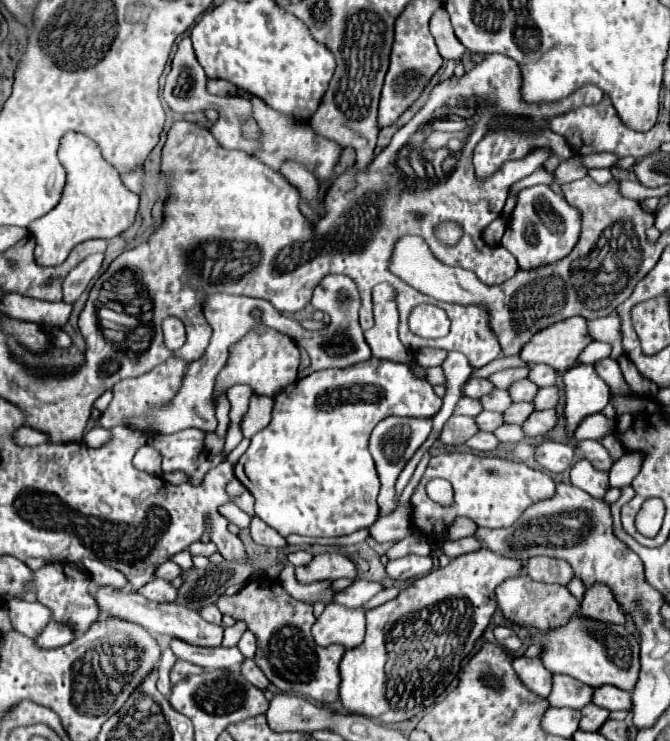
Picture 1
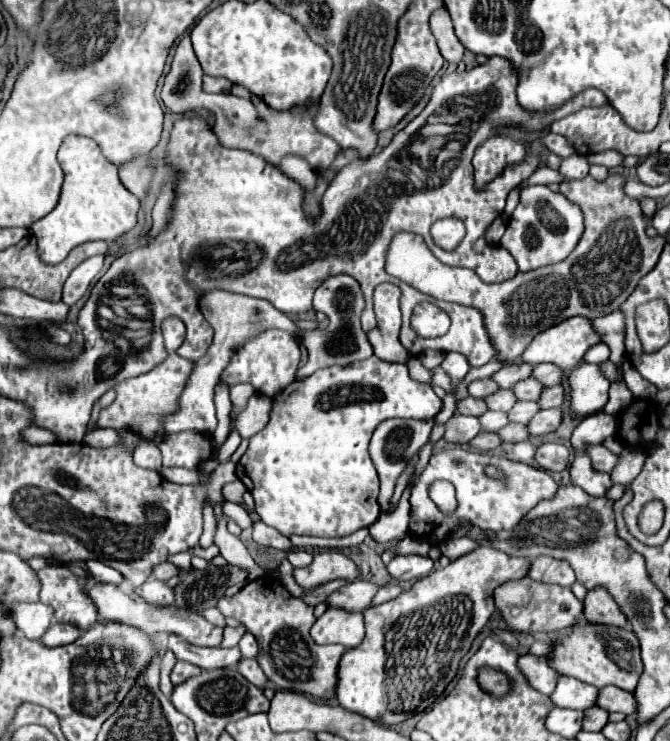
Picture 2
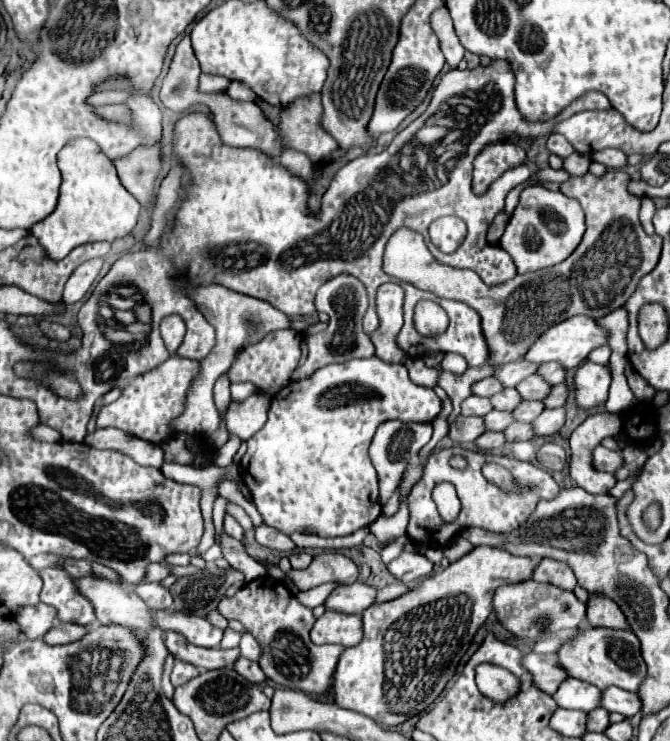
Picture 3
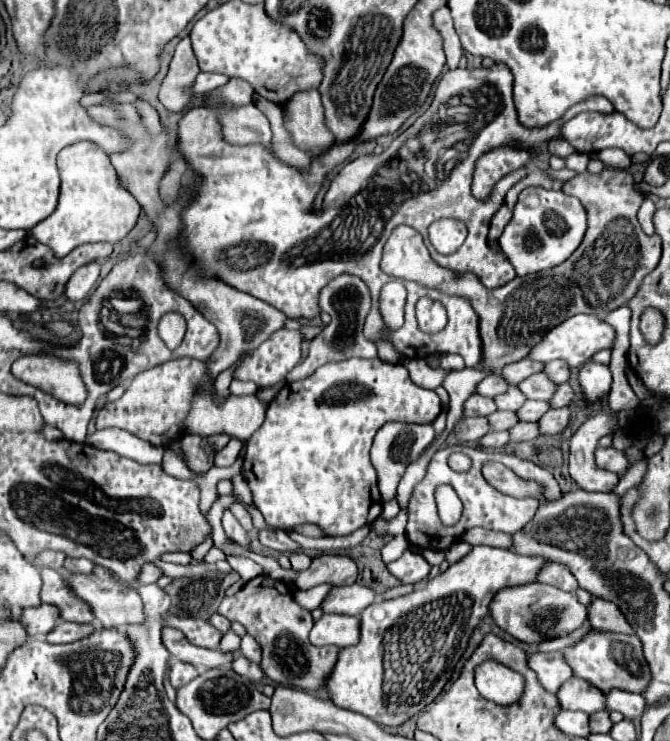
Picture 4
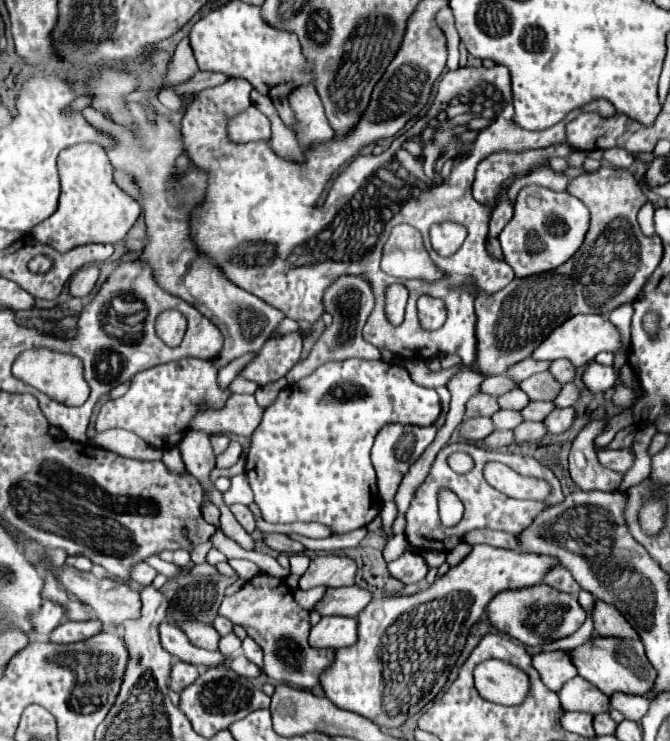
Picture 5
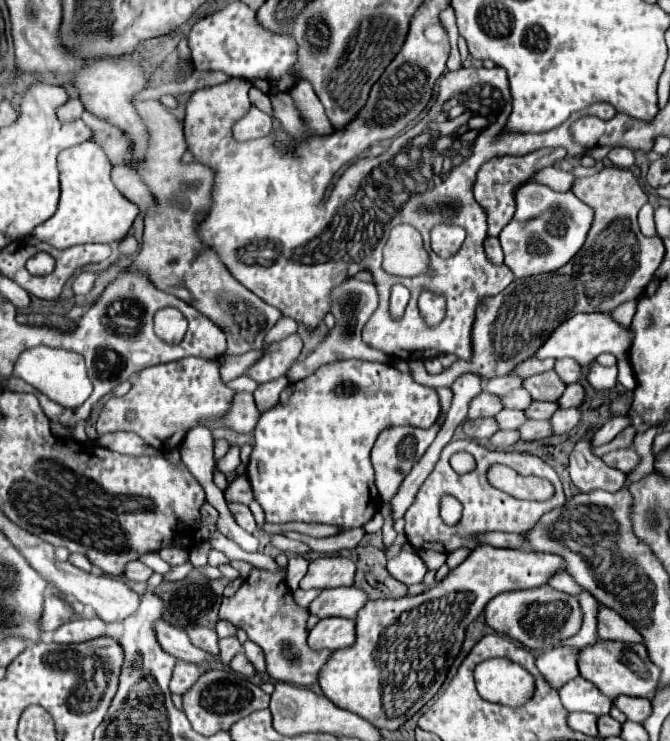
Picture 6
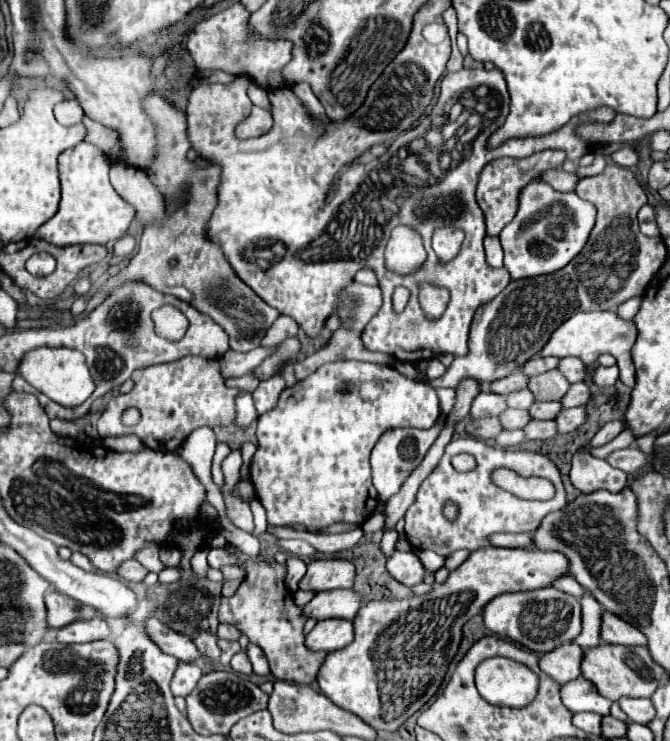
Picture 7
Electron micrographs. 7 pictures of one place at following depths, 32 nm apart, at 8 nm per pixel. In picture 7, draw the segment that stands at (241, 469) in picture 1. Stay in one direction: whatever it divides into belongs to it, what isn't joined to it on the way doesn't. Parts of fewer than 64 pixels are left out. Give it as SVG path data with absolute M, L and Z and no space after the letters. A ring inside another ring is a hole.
M344 360L324 364L320 370L310 374L306 380L296 382L280 394L276 408L258 418L256 428L256 454L250 464L250 480L256 496L260 498L268 524L306 524L308 528L324 528L334 522L364 524L378 506L376 488L372 488L370 452L382 432L390 428L430 428L440 416L440 404L436 390L428 384L406 378L392 366L380 366L358 360Z

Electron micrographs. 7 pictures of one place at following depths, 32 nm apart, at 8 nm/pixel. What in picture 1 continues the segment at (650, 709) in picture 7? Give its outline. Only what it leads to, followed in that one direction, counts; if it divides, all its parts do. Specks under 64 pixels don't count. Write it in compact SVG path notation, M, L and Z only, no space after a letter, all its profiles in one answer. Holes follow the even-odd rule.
M604 684L600 688L594 688L592 702L606 710L630 710L630 692Z

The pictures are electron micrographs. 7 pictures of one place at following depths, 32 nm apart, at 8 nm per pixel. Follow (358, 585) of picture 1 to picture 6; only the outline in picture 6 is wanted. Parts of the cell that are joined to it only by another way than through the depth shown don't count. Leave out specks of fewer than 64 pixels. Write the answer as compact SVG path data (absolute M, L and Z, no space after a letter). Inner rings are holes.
M356 586L350 588L332 588L324 590L308 608L310 614L316 614L320 618L330 616L342 616L342 618L354 618L360 608L368 602L368 594L362 592Z

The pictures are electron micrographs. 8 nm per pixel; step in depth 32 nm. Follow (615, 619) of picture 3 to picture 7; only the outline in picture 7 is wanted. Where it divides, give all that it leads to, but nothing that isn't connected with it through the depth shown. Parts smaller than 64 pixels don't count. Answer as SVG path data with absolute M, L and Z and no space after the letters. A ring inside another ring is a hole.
M604 610L600 638L608 644L624 644L624 646L646 646L646 636L636 630L632 624L620 620L620 616Z

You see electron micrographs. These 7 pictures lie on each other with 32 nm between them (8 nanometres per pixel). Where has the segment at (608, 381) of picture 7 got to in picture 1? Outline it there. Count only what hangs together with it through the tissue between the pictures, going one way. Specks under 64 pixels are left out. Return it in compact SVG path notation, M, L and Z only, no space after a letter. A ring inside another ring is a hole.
M580 364L562 374L564 382L564 412L562 418L566 422L566 440L574 442L576 426L584 416L602 412L602 408L610 402L610 392L604 380L598 378L594 366Z

